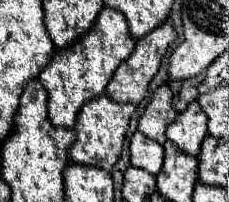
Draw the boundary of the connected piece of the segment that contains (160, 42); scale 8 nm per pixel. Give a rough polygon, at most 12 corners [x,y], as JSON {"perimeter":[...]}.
{"perimeter":[[173,22],[135,42],[107,94],[139,104],[161,58],[177,38]]}

